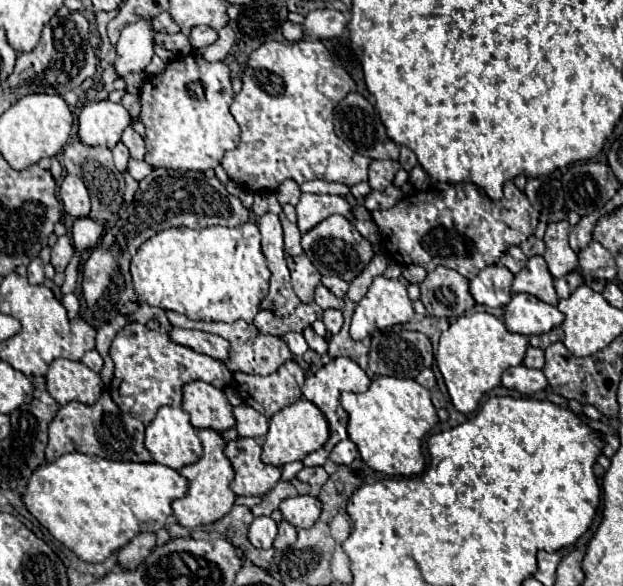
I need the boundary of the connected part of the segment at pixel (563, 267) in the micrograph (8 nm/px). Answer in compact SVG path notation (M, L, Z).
M566 221L550 223L546 229L544 235L546 251L543 257L548 263L552 277L564 277L578 265L578 257L568 245L568 229L570 225Z

